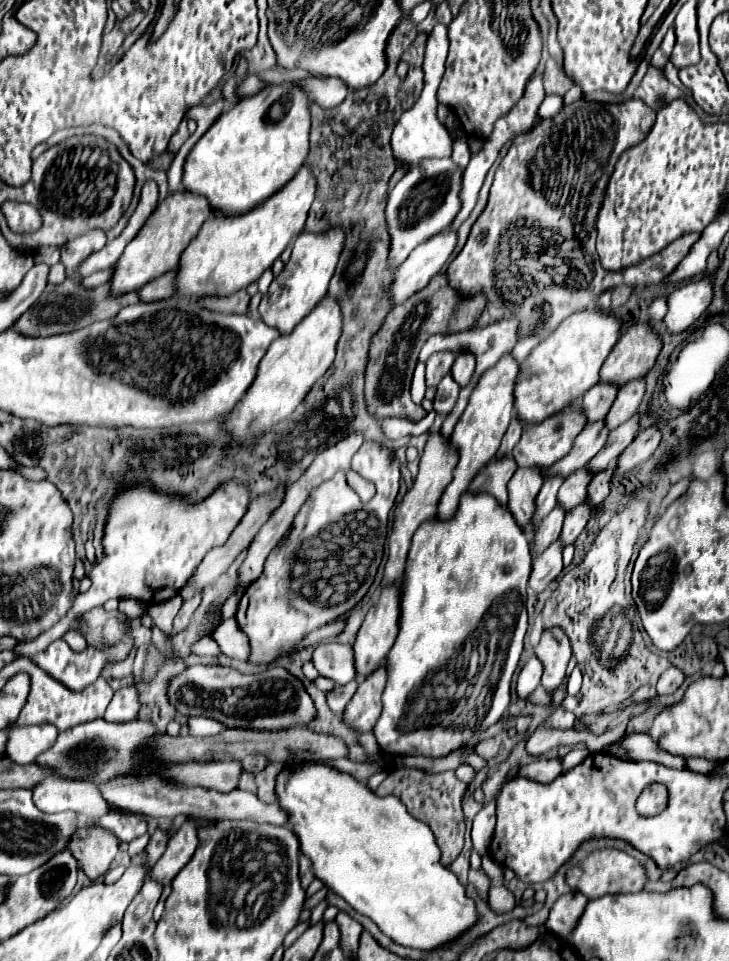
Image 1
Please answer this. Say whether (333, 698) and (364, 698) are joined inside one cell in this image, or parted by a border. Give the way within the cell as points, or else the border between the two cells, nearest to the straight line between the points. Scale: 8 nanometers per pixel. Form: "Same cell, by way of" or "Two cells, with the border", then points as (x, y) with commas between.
Two cells, with the border (343, 712), (346, 709), (348, 702), (352, 699), (352, 696), (354, 696), (354, 694), (356, 693), (360, 680)

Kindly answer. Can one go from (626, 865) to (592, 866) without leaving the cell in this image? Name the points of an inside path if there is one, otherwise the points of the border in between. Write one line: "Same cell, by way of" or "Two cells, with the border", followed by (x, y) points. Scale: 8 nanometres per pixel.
Same cell, by way of (608, 863)

